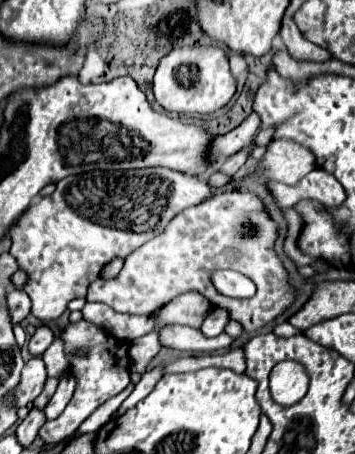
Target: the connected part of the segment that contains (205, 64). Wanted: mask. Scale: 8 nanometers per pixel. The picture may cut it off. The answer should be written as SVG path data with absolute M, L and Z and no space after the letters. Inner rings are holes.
M173 48L167 56L161 58L153 80L153 94L157 104L167 112L211 114L231 100L231 96L235 94L235 84L237 82L229 72L229 60L221 48Z

